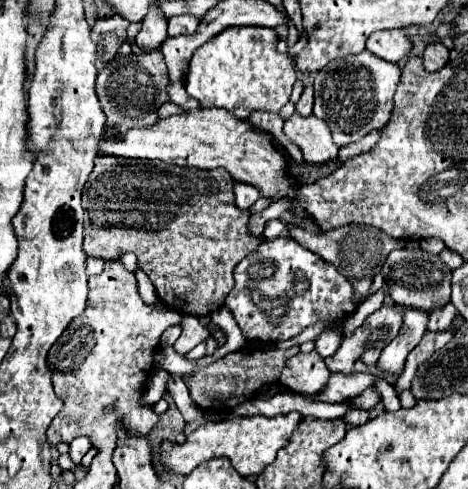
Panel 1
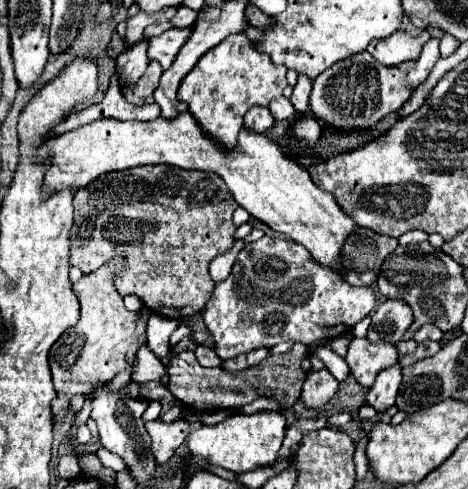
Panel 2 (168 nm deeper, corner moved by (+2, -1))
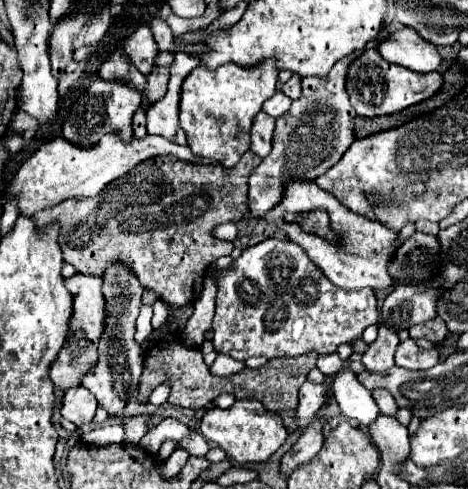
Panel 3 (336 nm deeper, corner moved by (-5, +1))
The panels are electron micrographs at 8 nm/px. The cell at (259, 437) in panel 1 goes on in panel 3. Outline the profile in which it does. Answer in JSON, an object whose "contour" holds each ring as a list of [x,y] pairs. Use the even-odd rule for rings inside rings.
{"contour":[[[237,401],[231,409],[211,409],[203,415],[199,431],[221,447],[235,463],[261,463],[267,461],[289,437],[283,417],[275,411],[267,411],[259,401]]]}

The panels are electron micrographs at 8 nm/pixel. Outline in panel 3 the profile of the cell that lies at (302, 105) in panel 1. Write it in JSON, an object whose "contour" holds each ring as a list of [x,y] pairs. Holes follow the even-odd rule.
{"contour":[[[293,75],[281,89],[285,95],[289,95],[291,99],[297,99],[301,95],[301,75]]]}

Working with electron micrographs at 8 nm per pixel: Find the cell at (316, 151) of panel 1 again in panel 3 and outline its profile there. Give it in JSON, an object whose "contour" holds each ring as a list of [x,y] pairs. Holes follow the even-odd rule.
{"contour":[[[277,91],[271,99],[267,99],[267,101],[263,103],[263,111],[269,113],[271,117],[281,117],[283,113],[289,111],[291,103],[293,103],[291,97],[287,97],[287,95],[283,95],[281,91]]]}

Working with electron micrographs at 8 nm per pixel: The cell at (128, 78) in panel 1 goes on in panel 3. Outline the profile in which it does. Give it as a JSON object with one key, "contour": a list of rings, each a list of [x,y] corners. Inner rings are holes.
{"contour":[[[157,67],[147,75],[145,83],[145,95],[149,103],[159,101],[167,93],[167,83],[169,83],[169,69],[167,67]]]}

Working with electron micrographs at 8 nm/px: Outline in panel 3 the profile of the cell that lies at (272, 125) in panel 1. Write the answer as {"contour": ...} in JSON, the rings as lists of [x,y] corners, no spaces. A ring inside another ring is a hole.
{"contour":[[[265,111],[255,115],[253,127],[251,127],[251,151],[257,153],[259,157],[269,155],[273,127],[275,127],[275,119],[271,115],[267,115]]]}

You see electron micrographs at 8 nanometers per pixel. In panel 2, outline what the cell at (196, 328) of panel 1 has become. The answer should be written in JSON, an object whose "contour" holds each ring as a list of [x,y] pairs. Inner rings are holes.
{"contour":[[[294,343],[290,351],[282,355],[270,355],[252,369],[246,369],[240,373],[224,373],[220,367],[214,367],[214,369],[202,367],[194,351],[187,350],[177,354],[170,361],[168,389],[178,403],[188,405],[192,409],[200,409],[200,411],[246,405],[246,403],[252,403],[256,397],[272,397],[282,405],[282,409],[290,409],[300,397],[300,389],[306,379],[304,369],[302,369],[302,361],[306,357],[308,357],[306,345]]]}

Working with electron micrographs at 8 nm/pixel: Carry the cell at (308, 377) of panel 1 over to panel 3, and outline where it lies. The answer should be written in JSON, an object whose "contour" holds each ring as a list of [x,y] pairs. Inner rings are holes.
{"contour":[[[333,353],[333,355],[319,355],[319,359],[317,359],[317,367],[319,367],[319,371],[325,377],[333,377],[341,369],[341,365],[343,365],[343,361],[339,359],[337,353]]]}

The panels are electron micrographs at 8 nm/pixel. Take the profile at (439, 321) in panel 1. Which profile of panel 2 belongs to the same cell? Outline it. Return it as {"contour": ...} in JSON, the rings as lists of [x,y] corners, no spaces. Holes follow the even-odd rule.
{"contour":[[[422,325],[420,329],[416,329],[414,333],[414,341],[420,343],[420,341],[440,341],[442,339],[442,331],[436,329],[436,325]]]}

